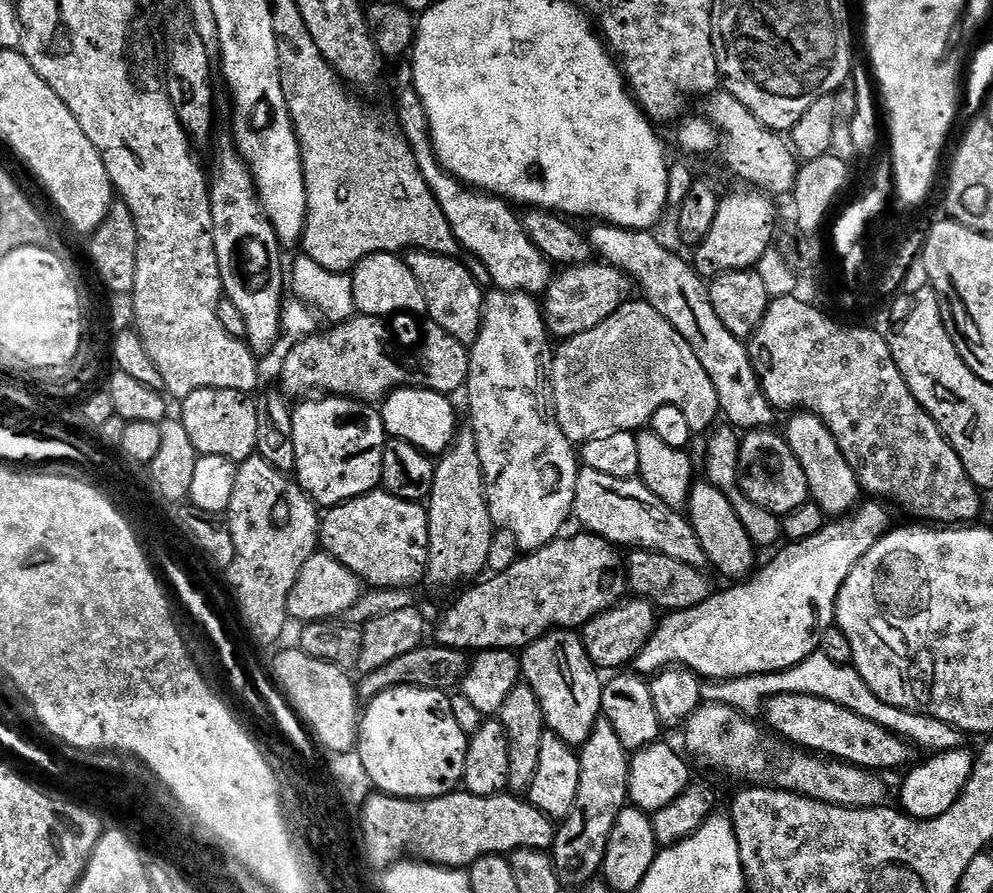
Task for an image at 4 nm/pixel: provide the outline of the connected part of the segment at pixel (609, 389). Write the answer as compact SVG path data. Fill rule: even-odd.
M636 299L622 305L610 319L594 326L594 330L586 330L563 341L559 345L561 348L557 352L555 349L551 357L550 404L562 434L566 434L574 446L586 445L596 437L611 432L635 433L651 421L658 406L667 404L678 406L678 410L686 414L694 434L707 433L717 423L716 416L718 420L721 415L718 390L714 390L710 374L702 370L698 354L690 350L690 342L686 342L686 338L682 338L682 334L678 334L678 330L674 330L674 326L662 318L662 314L658 314L658 310L654 310L643 299Z

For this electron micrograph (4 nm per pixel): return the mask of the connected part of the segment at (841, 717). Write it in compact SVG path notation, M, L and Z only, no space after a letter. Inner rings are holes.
M778 694L766 701L762 716L768 719L768 724L784 740L789 740L789 745L800 750L807 750L812 754L819 754L824 758L831 758L836 762L853 764L855 768L866 768L869 770L881 770L880 768L903 769L909 763L913 745L909 744L902 736L896 736L890 730L886 730L877 723L870 722L868 718L854 714L852 710L846 710L844 706L838 706L834 702L826 702L822 698L814 698L806 694Z

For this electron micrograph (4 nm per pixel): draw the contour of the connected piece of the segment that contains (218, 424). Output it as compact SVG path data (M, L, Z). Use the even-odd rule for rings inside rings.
M194 390L194 394L179 401L178 419L186 426L190 442L194 442L197 457L213 456L233 462L249 460L258 446L258 410L249 393L238 390Z

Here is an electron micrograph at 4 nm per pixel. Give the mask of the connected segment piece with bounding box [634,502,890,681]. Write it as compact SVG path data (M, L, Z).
M880 502L868 503L872 504L861 503L855 510L825 523L824 528L814 534L814 538L785 543L764 569L761 567L755 575L743 582L733 583L736 584L733 588L725 592L717 591L706 602L696 604L690 610L667 613L657 623L646 646L642 646L636 655L635 671L645 678L651 678L665 668L679 666L709 681L770 674L798 666L798 662L818 651L821 647L820 635L828 627L833 627L836 599L850 570L854 570L856 563L890 530L888 512L883 508L885 505Z

